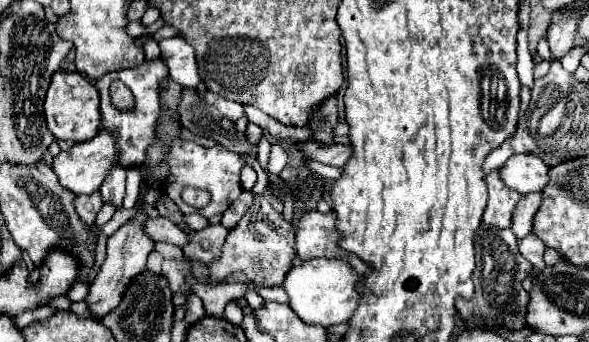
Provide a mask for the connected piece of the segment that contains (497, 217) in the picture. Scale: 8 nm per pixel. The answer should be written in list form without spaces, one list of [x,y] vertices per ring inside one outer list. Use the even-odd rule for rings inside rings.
[[[497,169],[485,175],[485,183],[489,183],[489,199],[483,211],[483,223],[499,229],[511,229],[511,217],[521,195],[517,191],[509,191],[509,187],[501,183]]]

